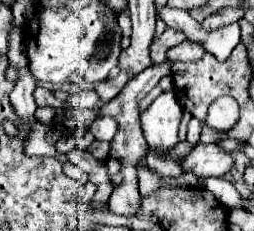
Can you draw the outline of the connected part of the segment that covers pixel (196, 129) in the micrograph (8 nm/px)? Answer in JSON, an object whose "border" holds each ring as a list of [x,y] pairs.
{"border":[[[196,117],[190,119],[190,123],[188,123],[188,141],[190,143],[198,143],[200,141],[200,131],[202,131],[204,125],[206,123],[200,121],[200,119],[196,119]]]}

